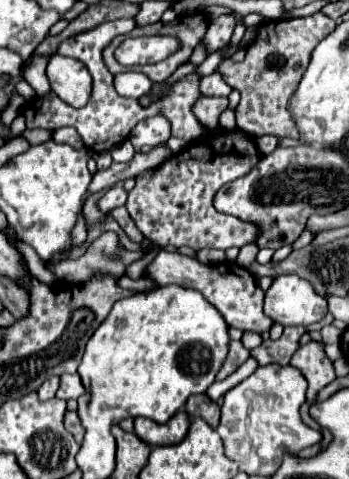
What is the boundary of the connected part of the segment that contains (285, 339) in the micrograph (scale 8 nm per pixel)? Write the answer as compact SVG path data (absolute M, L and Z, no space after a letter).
M286 327L282 337L272 341L262 341L262 345L250 349L250 355L260 363L260 365L268 365L268 363L280 363L280 365L288 365L292 353L298 347L298 339L304 335L304 327Z

